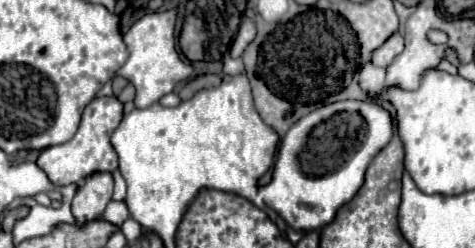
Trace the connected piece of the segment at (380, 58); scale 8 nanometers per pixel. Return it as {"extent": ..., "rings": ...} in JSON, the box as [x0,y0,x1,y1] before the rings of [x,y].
{"extent":[373,33,403,67],"rings":[[[393,33],[379,49],[373,51],[373,65],[387,67],[401,51],[403,51],[403,37],[399,33]]]}

